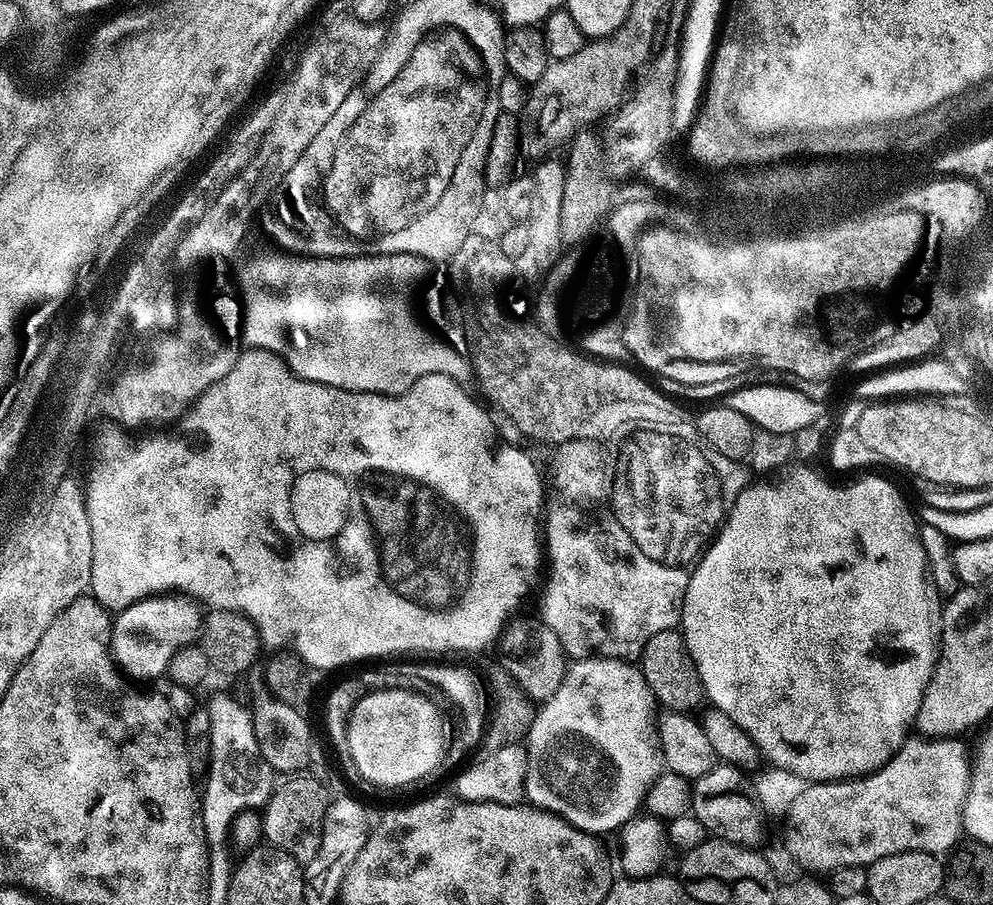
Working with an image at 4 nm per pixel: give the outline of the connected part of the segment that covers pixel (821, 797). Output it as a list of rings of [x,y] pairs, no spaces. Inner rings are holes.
[[[960,738],[919,739],[905,740],[904,745],[876,772],[850,780],[809,783],[786,814],[792,827],[787,843],[805,869],[831,874],[842,866],[867,866],[878,858],[899,852],[948,854],[961,843],[964,804],[974,780],[974,764],[968,761],[968,748]]]

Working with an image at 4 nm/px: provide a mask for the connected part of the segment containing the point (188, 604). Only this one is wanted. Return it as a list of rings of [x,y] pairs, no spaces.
[[[176,592],[148,597],[121,609],[112,625],[111,650],[117,667],[131,679],[150,680],[169,671],[172,661],[185,648],[197,643],[204,630],[201,603],[191,595]]]

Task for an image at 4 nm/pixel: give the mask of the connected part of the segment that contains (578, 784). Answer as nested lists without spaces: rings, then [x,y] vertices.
[[[588,656],[567,669],[564,681],[533,715],[526,737],[528,769],[524,794],[527,803],[560,816],[582,832],[615,833],[641,811],[644,796],[660,777],[662,757],[657,732],[658,701],[635,663],[609,656]]]

